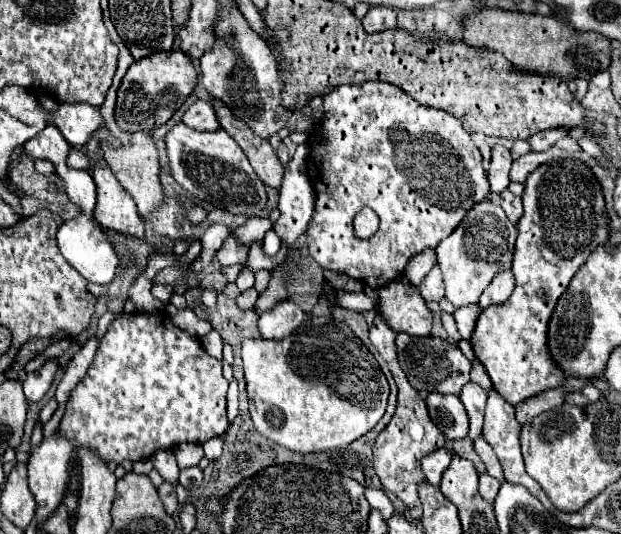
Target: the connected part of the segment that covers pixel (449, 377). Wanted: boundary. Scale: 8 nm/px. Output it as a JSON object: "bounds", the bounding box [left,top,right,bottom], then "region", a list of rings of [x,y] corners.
{"bounds":[396,333,470,395],"region":[[[398,333],[396,345],[398,345],[398,361],[402,371],[406,373],[412,387],[416,387],[422,393],[438,391],[442,395],[460,395],[462,387],[470,381],[470,361],[464,357],[464,353],[458,349],[456,343],[444,341],[440,337],[430,337],[430,335],[412,337],[412,335]]]}

